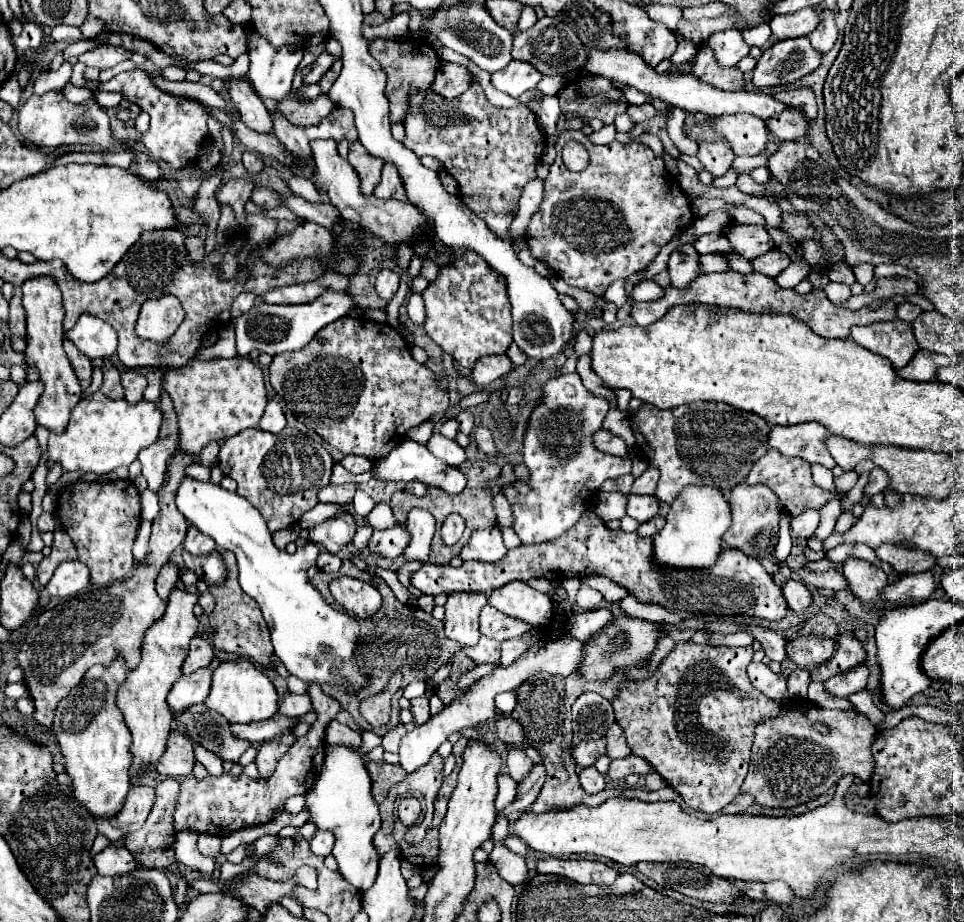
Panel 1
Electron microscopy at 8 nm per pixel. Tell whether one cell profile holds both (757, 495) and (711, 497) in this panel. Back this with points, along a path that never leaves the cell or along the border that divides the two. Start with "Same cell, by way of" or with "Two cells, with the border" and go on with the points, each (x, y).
Two cells, with the border (725, 547), (722, 536), (732, 523), (732, 507), (730, 502), (728, 502), (727, 492)

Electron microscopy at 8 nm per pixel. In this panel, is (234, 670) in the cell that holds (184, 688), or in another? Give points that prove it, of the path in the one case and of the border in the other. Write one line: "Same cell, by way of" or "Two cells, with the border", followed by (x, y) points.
Two cells, with the border (204, 703), (206, 701), (206, 698), (208, 698), (209, 696), (209, 691), (211, 690), (213, 671), (216, 670), (218, 666), (220, 666), (224, 659)

